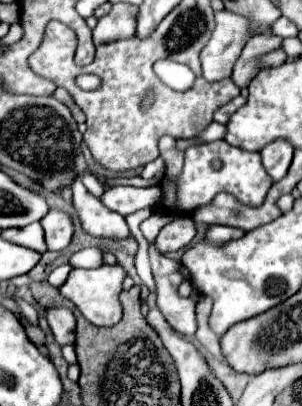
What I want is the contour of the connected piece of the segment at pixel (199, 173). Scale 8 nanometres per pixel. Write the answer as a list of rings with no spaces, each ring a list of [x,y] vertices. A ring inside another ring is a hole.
[[[226,140],[198,144],[186,148],[184,170],[180,174],[180,184],[178,184],[178,204],[174,206],[174,210],[176,214],[192,214],[196,208],[210,204],[210,200],[218,192],[230,192],[246,206],[258,206],[266,198],[270,186],[272,178],[264,170],[258,152],[246,152],[242,148],[230,146]],[[214,160],[218,160],[222,166],[214,168],[212,166]]]

